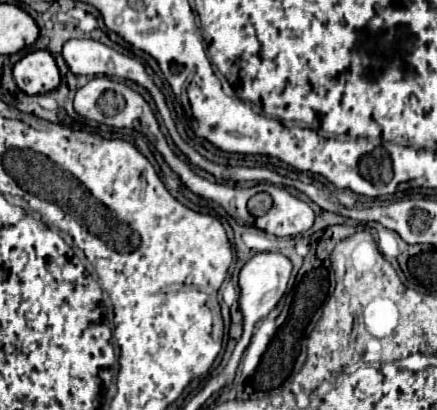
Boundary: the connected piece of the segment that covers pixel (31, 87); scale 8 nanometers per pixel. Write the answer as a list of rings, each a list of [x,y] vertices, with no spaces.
[[[48,50],[30,52],[14,64],[14,80],[26,94],[48,94],[60,86],[60,70]]]

